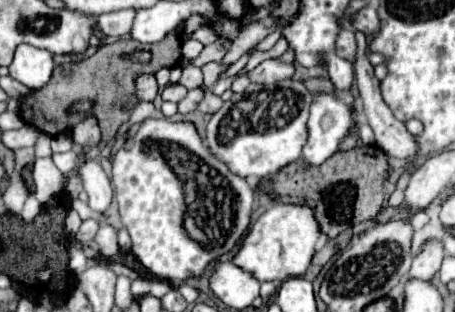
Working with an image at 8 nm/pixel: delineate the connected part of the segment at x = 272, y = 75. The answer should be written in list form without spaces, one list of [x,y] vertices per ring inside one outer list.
[[[278,58],[272,60],[264,60],[262,64],[258,64],[248,76],[252,82],[278,82],[278,80],[286,80],[294,74],[294,66],[280,62]]]

